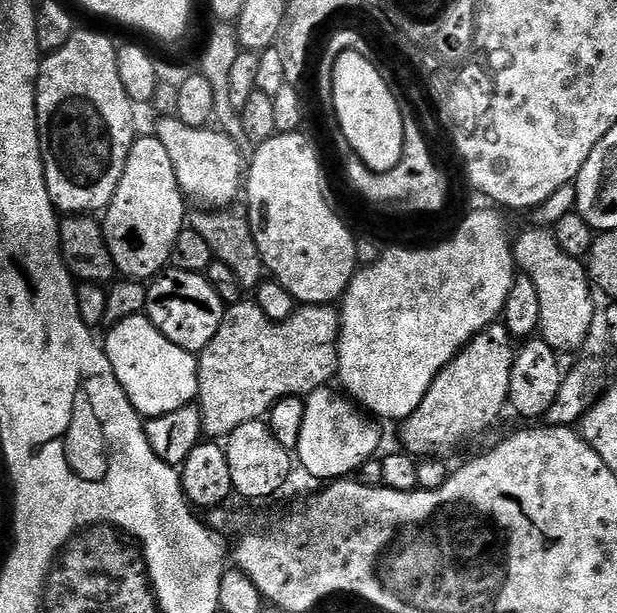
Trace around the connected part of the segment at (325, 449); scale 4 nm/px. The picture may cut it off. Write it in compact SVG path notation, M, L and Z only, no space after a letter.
M325 385L306 395L297 462L311 478L343 480L354 475L351 474L354 470L361 469L378 452L379 430L346 393L331 389L330 385Z

